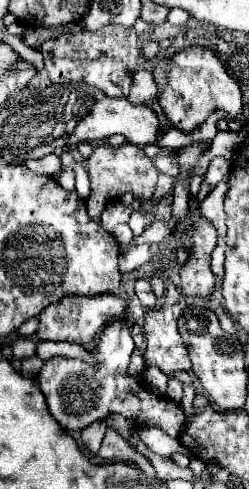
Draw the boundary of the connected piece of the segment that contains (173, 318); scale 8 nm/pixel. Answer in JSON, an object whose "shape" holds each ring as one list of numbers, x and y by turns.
{"shape":[[169,283,163,307,145,313,145,323,143,323,143,333,145,333,145,337,147,337,147,351,143,353,145,363,147,363,149,367,153,367,153,365,161,367,169,377,173,375,175,369,185,369,185,371,191,369,189,353,187,353,185,341,181,339,181,335,179,335,179,331,177,331,177,319,179,319,179,315,183,313,185,305,187,305,187,303,185,303,185,297,181,295,181,291,179,291,173,283]]}

